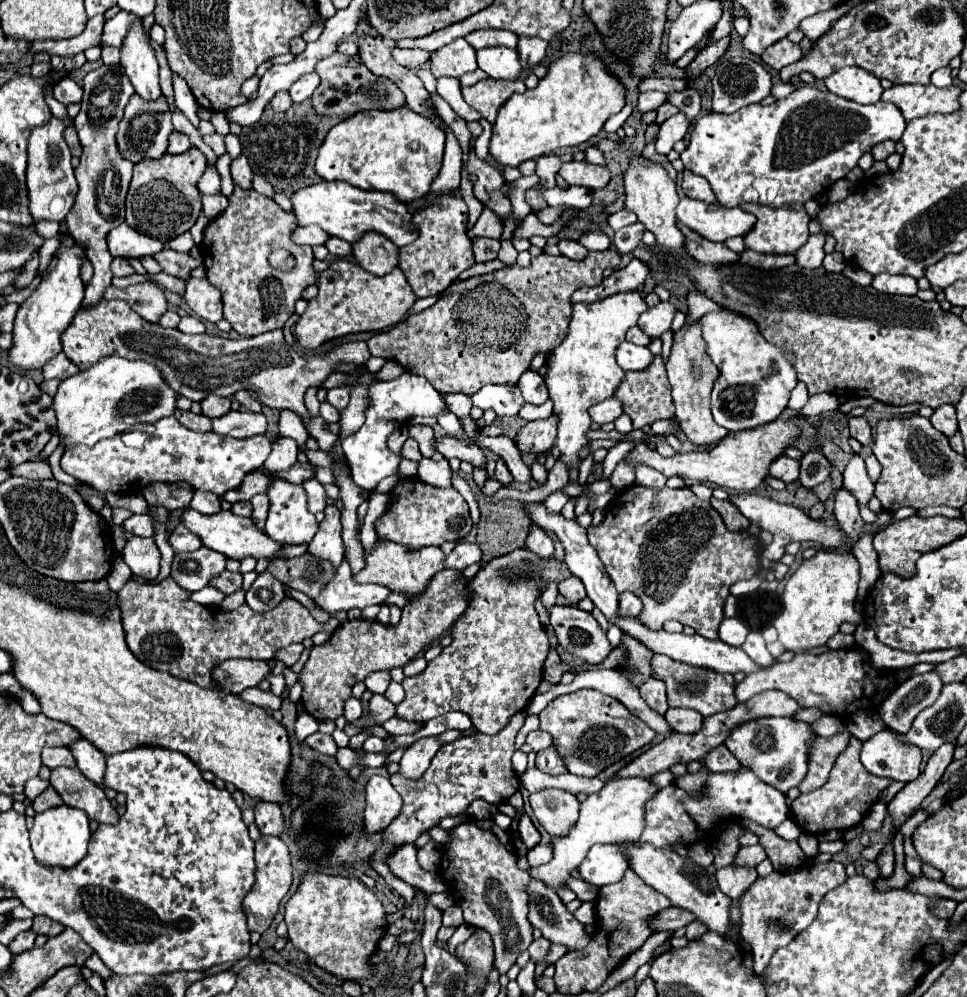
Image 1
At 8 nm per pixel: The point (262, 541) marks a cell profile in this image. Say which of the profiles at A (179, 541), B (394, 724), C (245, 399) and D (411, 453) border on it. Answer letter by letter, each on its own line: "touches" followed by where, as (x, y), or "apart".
A: touches (193, 532)
B: apart
C: apart
D: apart

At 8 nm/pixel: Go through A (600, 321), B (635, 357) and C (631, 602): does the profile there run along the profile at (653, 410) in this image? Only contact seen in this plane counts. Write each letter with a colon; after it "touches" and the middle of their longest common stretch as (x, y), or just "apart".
A: touches (620, 384)
B: touches (643, 369)
C: apart

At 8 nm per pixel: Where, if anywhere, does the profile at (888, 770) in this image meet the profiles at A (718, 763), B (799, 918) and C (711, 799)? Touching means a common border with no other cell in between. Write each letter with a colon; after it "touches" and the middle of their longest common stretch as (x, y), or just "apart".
A: apart
B: apart
C: apart

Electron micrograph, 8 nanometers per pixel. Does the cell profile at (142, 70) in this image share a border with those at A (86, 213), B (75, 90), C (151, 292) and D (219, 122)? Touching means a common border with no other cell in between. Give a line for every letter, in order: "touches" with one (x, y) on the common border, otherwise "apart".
A: touches (128, 77)
B: apart
C: apart
D: apart

